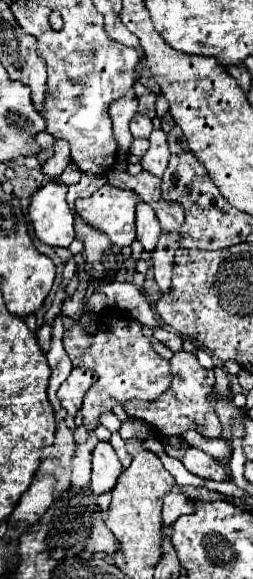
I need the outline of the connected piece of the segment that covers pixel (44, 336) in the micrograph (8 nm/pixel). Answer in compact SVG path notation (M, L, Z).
M42 325L42 329L38 331L38 345L42 347L42 351L46 353L50 349L50 337L52 337L52 325Z

